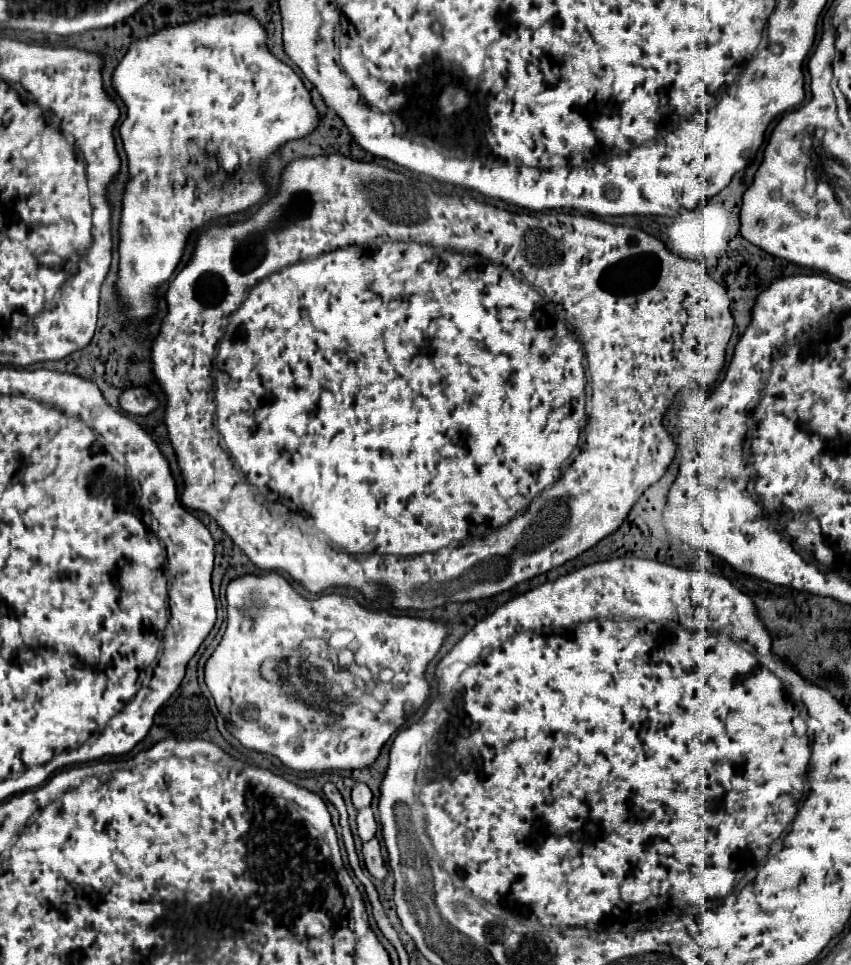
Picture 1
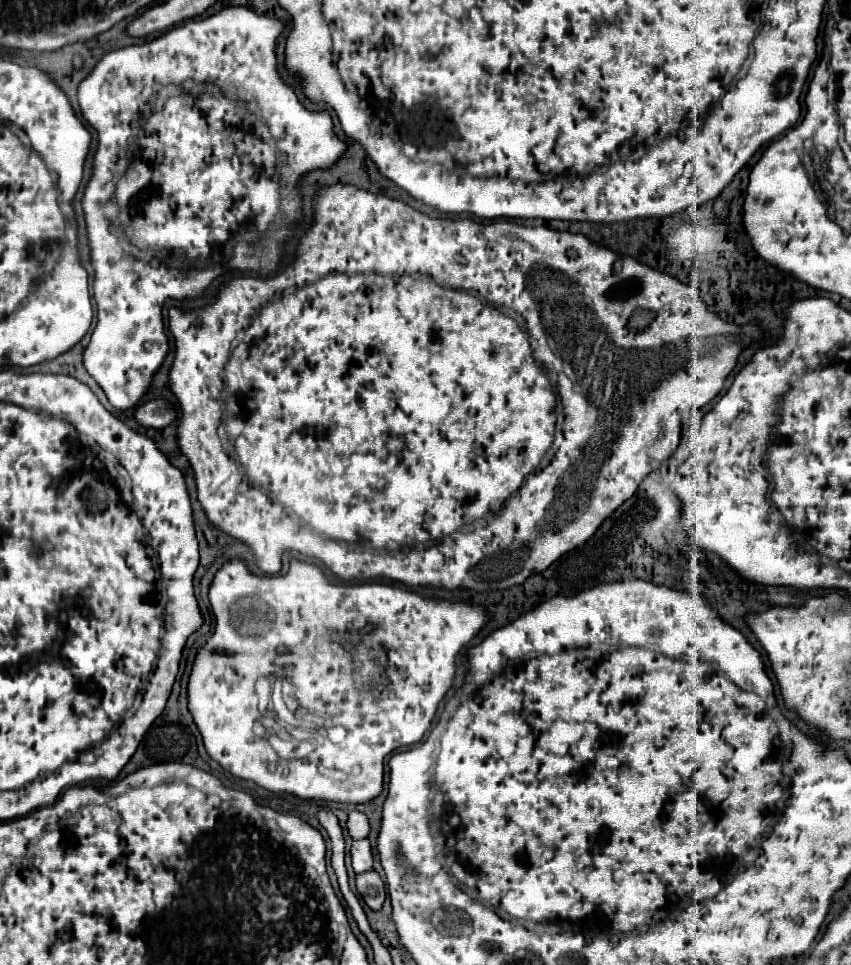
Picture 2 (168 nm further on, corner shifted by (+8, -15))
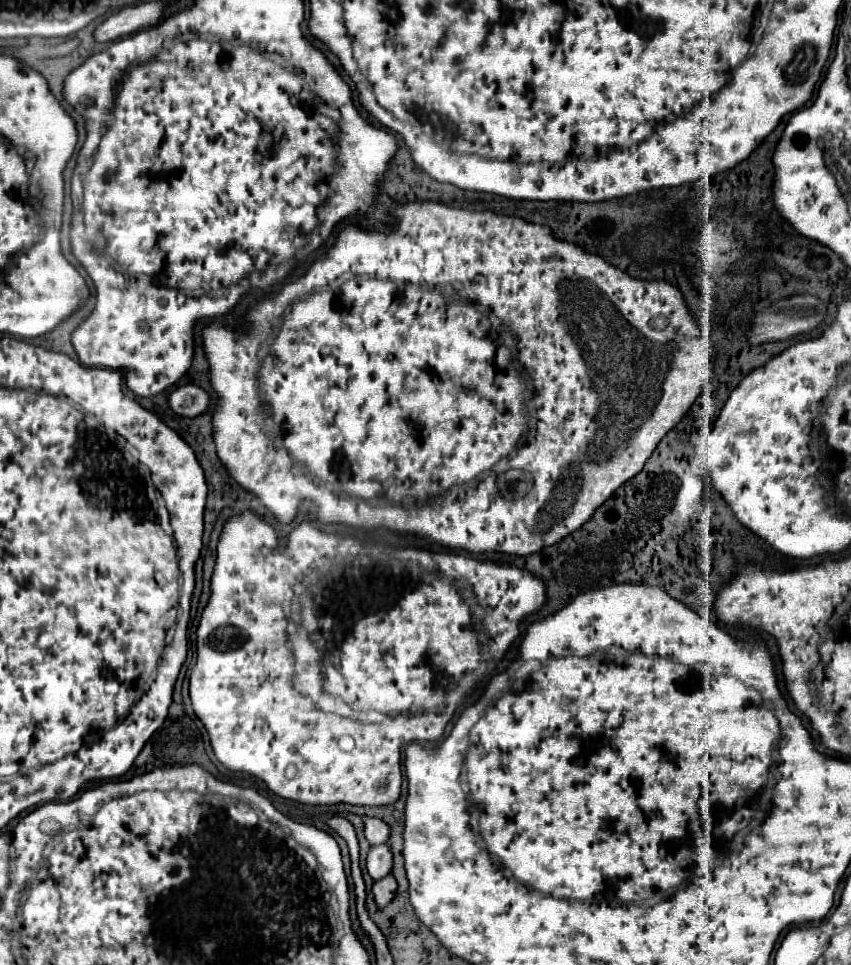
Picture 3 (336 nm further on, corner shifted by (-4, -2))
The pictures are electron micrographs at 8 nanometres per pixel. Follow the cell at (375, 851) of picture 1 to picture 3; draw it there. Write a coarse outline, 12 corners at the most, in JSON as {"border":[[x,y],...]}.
{"border":[[392,874],[376,880],[374,900],[380,908],[394,898],[396,878]]}

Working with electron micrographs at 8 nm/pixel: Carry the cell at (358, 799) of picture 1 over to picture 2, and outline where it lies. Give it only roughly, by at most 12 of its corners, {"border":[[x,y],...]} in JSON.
{"border":[[350,811],[348,833],[354,841],[370,833],[368,819],[360,811]]}

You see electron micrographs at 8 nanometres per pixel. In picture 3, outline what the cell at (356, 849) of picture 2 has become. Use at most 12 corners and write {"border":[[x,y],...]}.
{"border":[[388,844],[372,846],[366,868],[374,880],[392,870]]}

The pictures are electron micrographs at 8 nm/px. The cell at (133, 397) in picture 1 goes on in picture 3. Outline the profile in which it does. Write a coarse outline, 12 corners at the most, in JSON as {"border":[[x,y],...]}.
{"border":[[194,384],[168,394],[178,416],[194,418],[208,410],[210,398]]}

